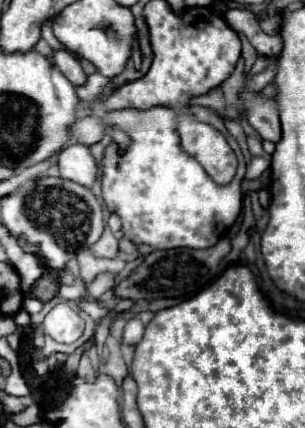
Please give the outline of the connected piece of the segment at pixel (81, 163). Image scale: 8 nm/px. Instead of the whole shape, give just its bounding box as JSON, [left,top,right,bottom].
[58,145,98,187]

